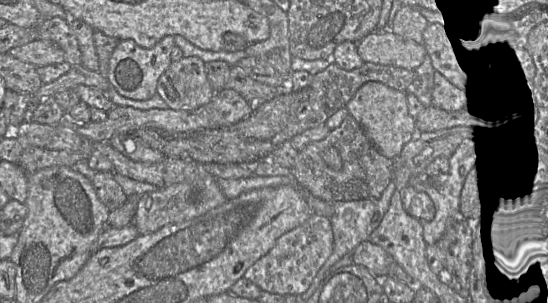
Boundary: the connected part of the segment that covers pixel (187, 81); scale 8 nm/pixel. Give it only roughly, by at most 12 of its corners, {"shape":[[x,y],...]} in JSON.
{"shape":[[171,61],[157,93],[170,109],[188,110],[215,95],[205,62]]}

